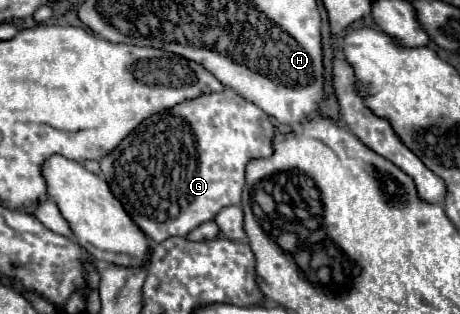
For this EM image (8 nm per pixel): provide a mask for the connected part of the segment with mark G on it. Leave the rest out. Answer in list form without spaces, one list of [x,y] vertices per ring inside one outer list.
[[[224,88],[222,92],[202,94],[152,114],[132,130],[114,152],[100,160],[100,168],[112,194],[122,202],[142,232],[154,242],[162,242],[170,236],[186,236],[202,222],[212,220],[224,206],[240,204],[244,168],[252,158],[272,154],[272,138],[274,126],[268,120],[268,114],[254,102],[238,96],[234,90]]]

